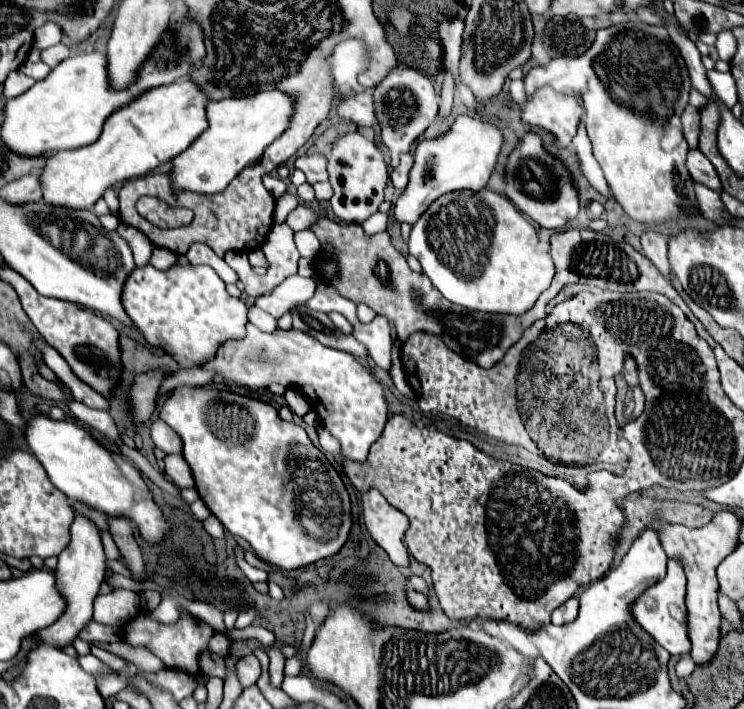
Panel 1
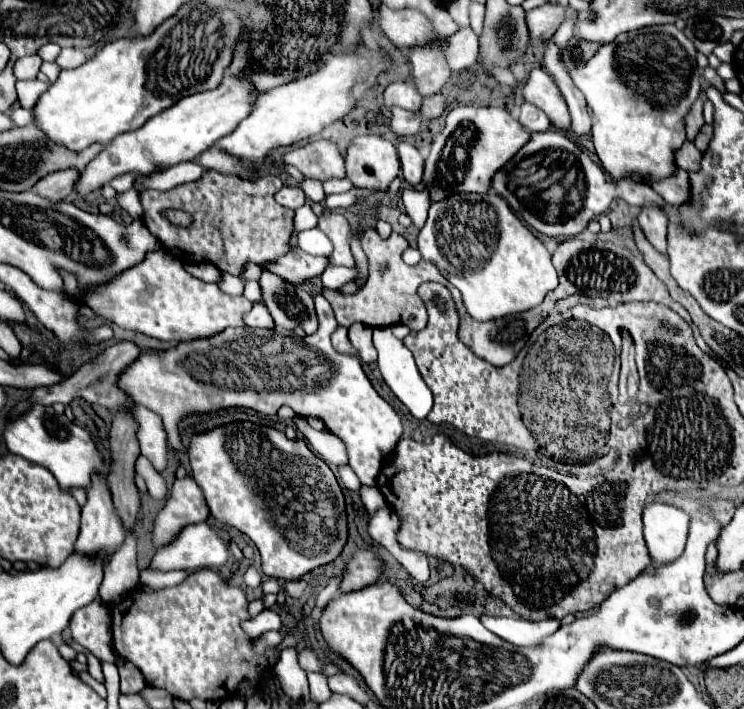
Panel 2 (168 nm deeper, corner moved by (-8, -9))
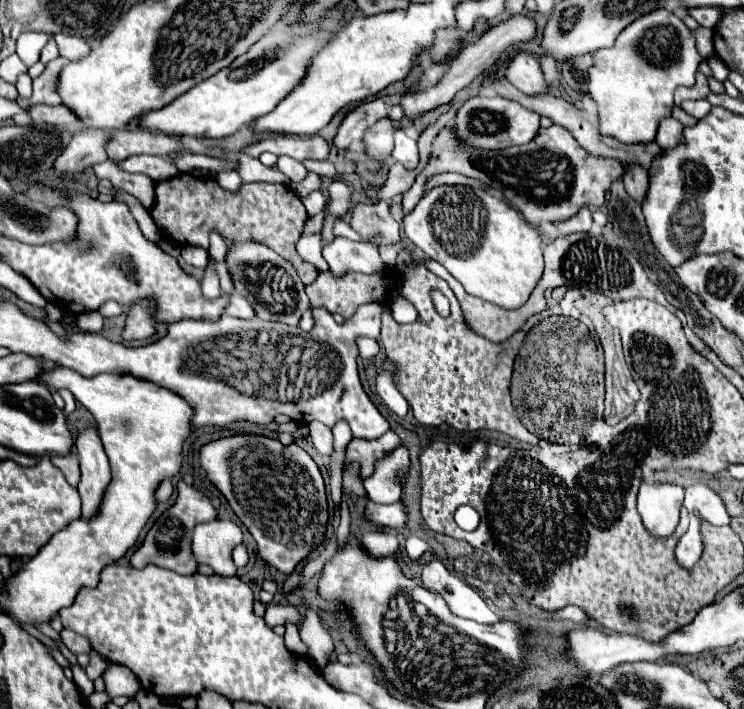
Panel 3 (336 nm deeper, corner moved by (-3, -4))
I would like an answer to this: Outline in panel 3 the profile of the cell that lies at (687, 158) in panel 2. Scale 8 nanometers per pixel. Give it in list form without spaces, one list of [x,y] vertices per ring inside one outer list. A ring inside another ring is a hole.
[[[672,116],[670,118],[664,118],[658,126],[658,134],[656,134],[656,142],[660,148],[674,148],[678,144],[684,142],[684,136],[682,136],[682,130],[684,126],[680,126],[680,122],[676,122]]]

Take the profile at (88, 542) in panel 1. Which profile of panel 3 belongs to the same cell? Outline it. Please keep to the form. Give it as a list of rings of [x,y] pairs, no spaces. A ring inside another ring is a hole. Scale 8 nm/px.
[[[86,428],[74,442],[82,480],[78,492],[82,498],[82,518],[94,518],[100,512],[104,490],[110,484],[110,464],[100,436],[94,428]]]

